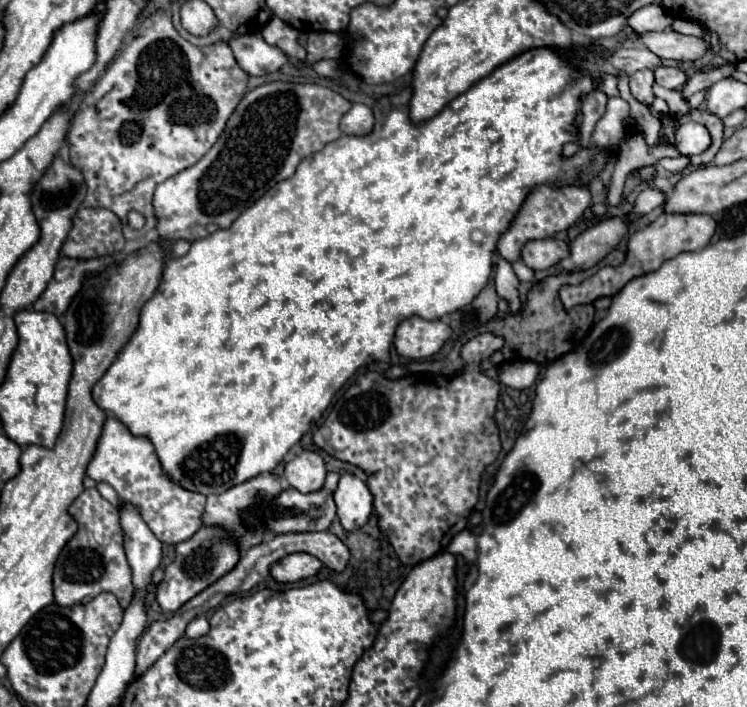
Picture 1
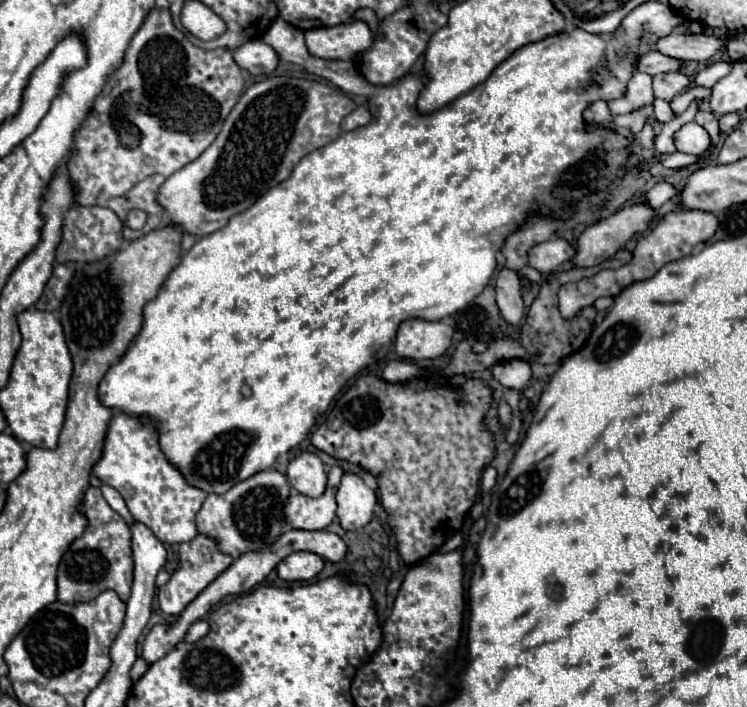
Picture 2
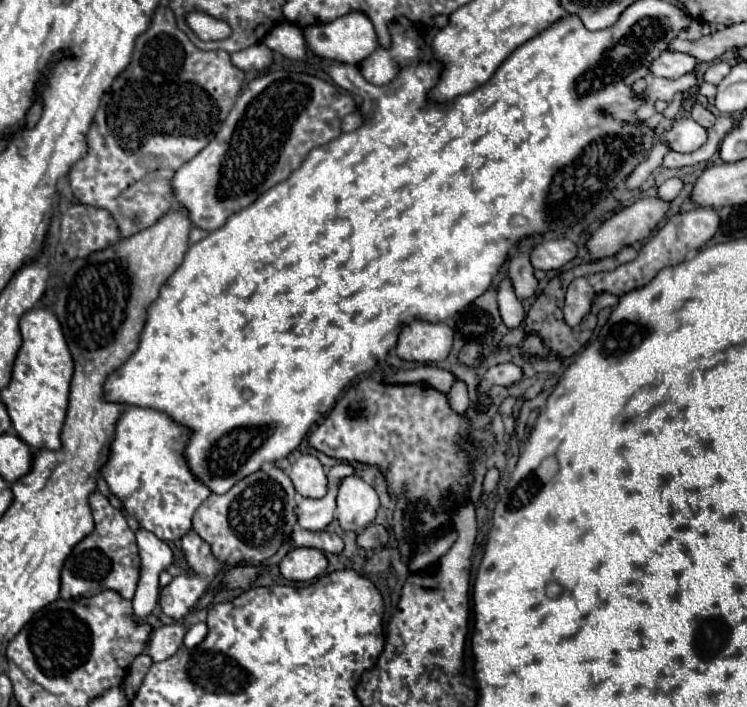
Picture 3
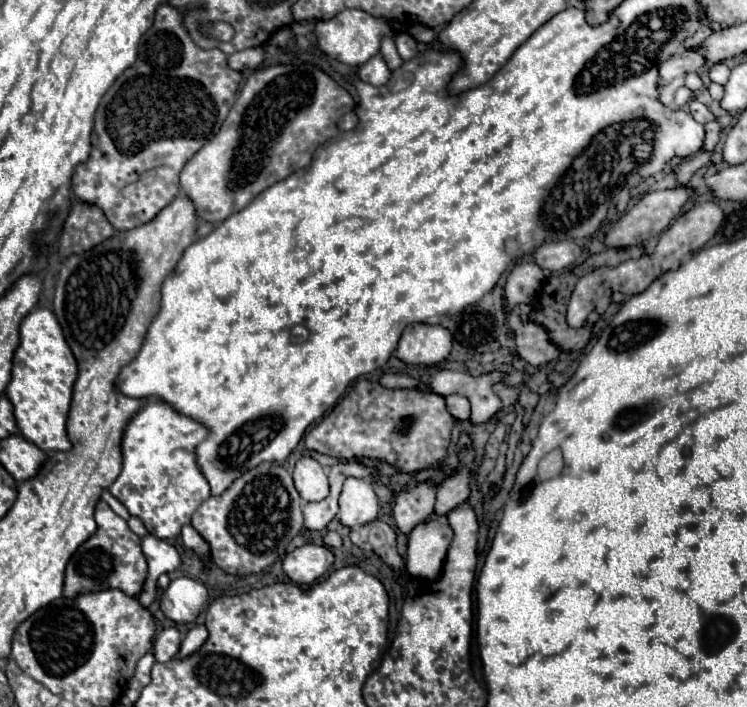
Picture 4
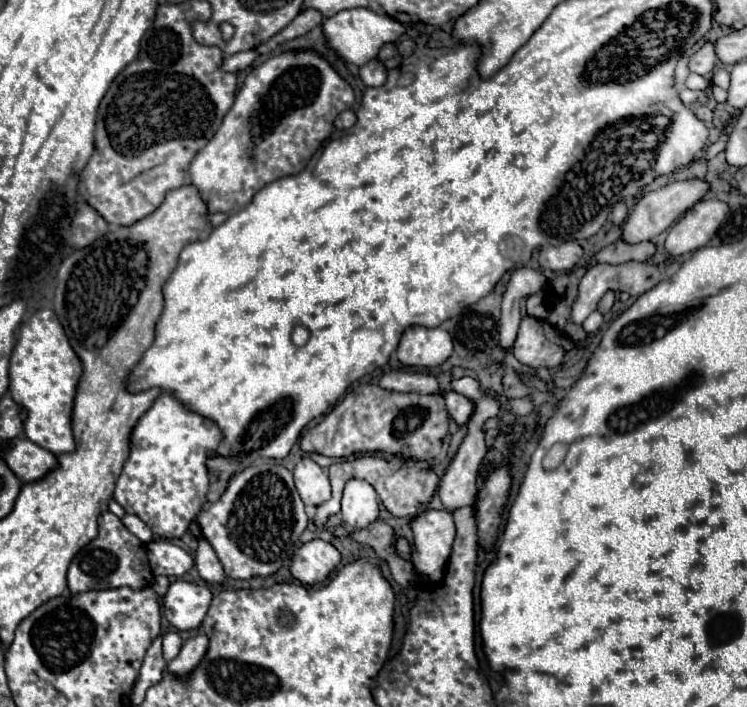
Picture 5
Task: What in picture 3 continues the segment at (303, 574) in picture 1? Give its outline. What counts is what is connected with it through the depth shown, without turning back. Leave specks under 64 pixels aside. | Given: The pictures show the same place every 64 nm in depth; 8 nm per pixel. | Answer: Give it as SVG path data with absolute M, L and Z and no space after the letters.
M296 548L280 562L280 574L292 582L308 582L318 578L328 566L324 552L314 548Z

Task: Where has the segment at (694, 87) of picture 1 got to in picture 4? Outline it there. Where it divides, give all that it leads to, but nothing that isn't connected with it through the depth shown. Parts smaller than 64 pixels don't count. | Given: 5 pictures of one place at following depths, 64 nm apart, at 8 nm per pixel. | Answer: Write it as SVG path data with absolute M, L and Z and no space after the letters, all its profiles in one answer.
M718 62L718 64L714 64L714 66L708 70L708 76L710 76L712 82L724 86L726 80L728 80L728 76L730 76L730 68L728 68L724 62Z

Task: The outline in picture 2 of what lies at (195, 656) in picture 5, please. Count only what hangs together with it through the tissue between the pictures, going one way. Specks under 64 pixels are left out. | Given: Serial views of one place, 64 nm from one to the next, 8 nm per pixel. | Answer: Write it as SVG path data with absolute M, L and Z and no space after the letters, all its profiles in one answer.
M196 620L190 628L188 628L188 632L186 632L186 642L198 642L202 636L206 636L208 634L208 622L206 620Z

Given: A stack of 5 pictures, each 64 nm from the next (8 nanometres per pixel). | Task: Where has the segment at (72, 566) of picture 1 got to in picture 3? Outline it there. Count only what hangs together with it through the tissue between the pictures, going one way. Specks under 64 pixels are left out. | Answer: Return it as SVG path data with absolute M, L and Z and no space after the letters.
M94 490L90 494L90 510L94 516L94 530L84 540L80 540L66 558L60 574L60 598L86 598L110 588L116 590L122 598L130 600L134 596L140 576L136 536L128 528L122 512L112 508L108 498L100 490Z

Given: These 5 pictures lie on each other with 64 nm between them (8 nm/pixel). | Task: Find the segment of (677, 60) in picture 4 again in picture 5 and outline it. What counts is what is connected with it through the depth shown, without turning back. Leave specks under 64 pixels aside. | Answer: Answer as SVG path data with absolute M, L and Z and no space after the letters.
M706 40L704 46L690 56L688 68L690 68L690 72L696 72L696 74L704 76L704 74L710 74L714 70L716 60L718 58L716 58L716 52L714 52L714 46L712 46L710 40Z

